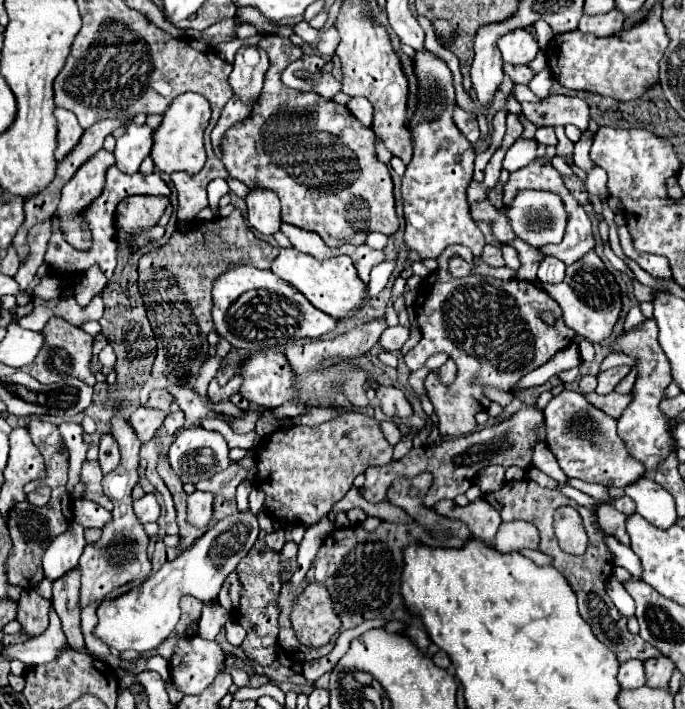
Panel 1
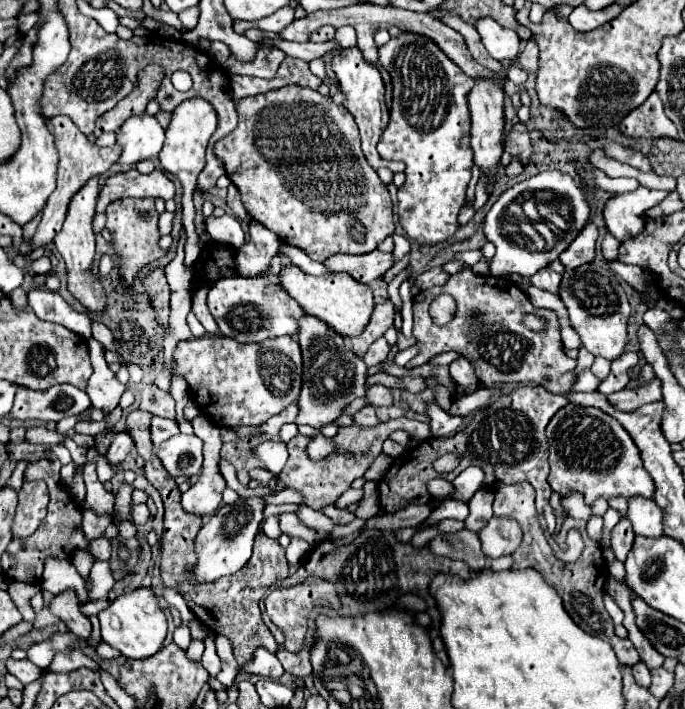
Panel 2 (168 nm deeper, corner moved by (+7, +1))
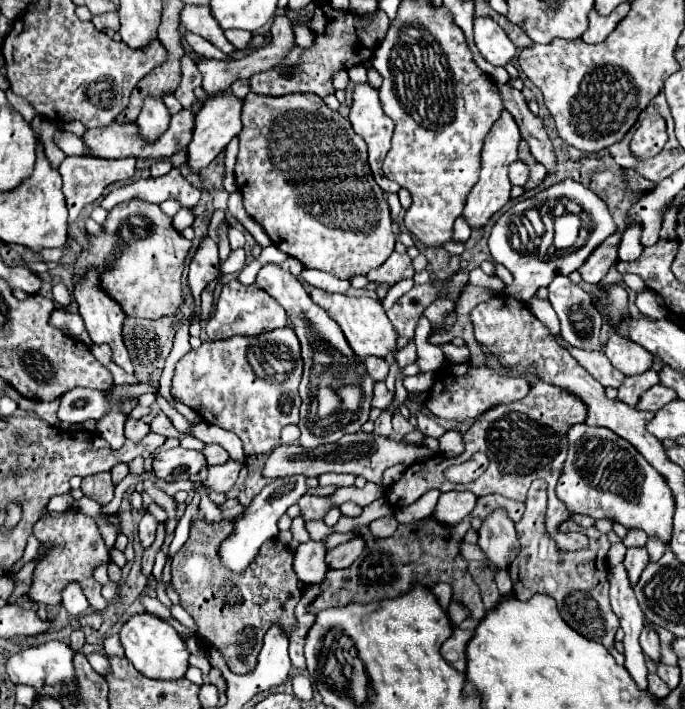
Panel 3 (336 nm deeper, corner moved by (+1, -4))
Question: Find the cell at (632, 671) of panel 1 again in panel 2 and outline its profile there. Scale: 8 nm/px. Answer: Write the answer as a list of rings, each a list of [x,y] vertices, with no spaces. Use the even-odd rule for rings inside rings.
[[[639,661],[637,665],[633,665],[633,677],[643,687],[651,685],[651,673],[649,673],[649,669],[647,669],[647,665],[643,661]]]

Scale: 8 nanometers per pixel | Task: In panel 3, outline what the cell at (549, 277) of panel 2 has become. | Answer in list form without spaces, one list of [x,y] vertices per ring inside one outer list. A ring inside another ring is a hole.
[[[557,276],[549,286],[549,302],[553,310],[557,312],[561,320],[561,336],[565,342],[569,342],[575,348],[585,348],[585,350],[599,350],[599,332],[603,326],[603,316],[593,308],[591,304],[591,294],[583,290],[581,286],[573,284],[567,276]]]

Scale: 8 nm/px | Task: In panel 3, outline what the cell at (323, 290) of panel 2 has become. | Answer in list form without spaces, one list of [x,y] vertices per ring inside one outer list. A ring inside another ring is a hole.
[[[313,288],[311,290],[311,298],[315,304],[319,304],[321,308],[327,310],[327,314],[341,326],[349,346],[353,348],[353,352],[357,356],[379,356],[385,358],[391,352],[395,352],[395,340],[397,340],[397,332],[393,328],[393,324],[389,322],[381,302],[377,298],[355,298],[355,296],[347,296],[347,294],[329,294],[321,288]]]

